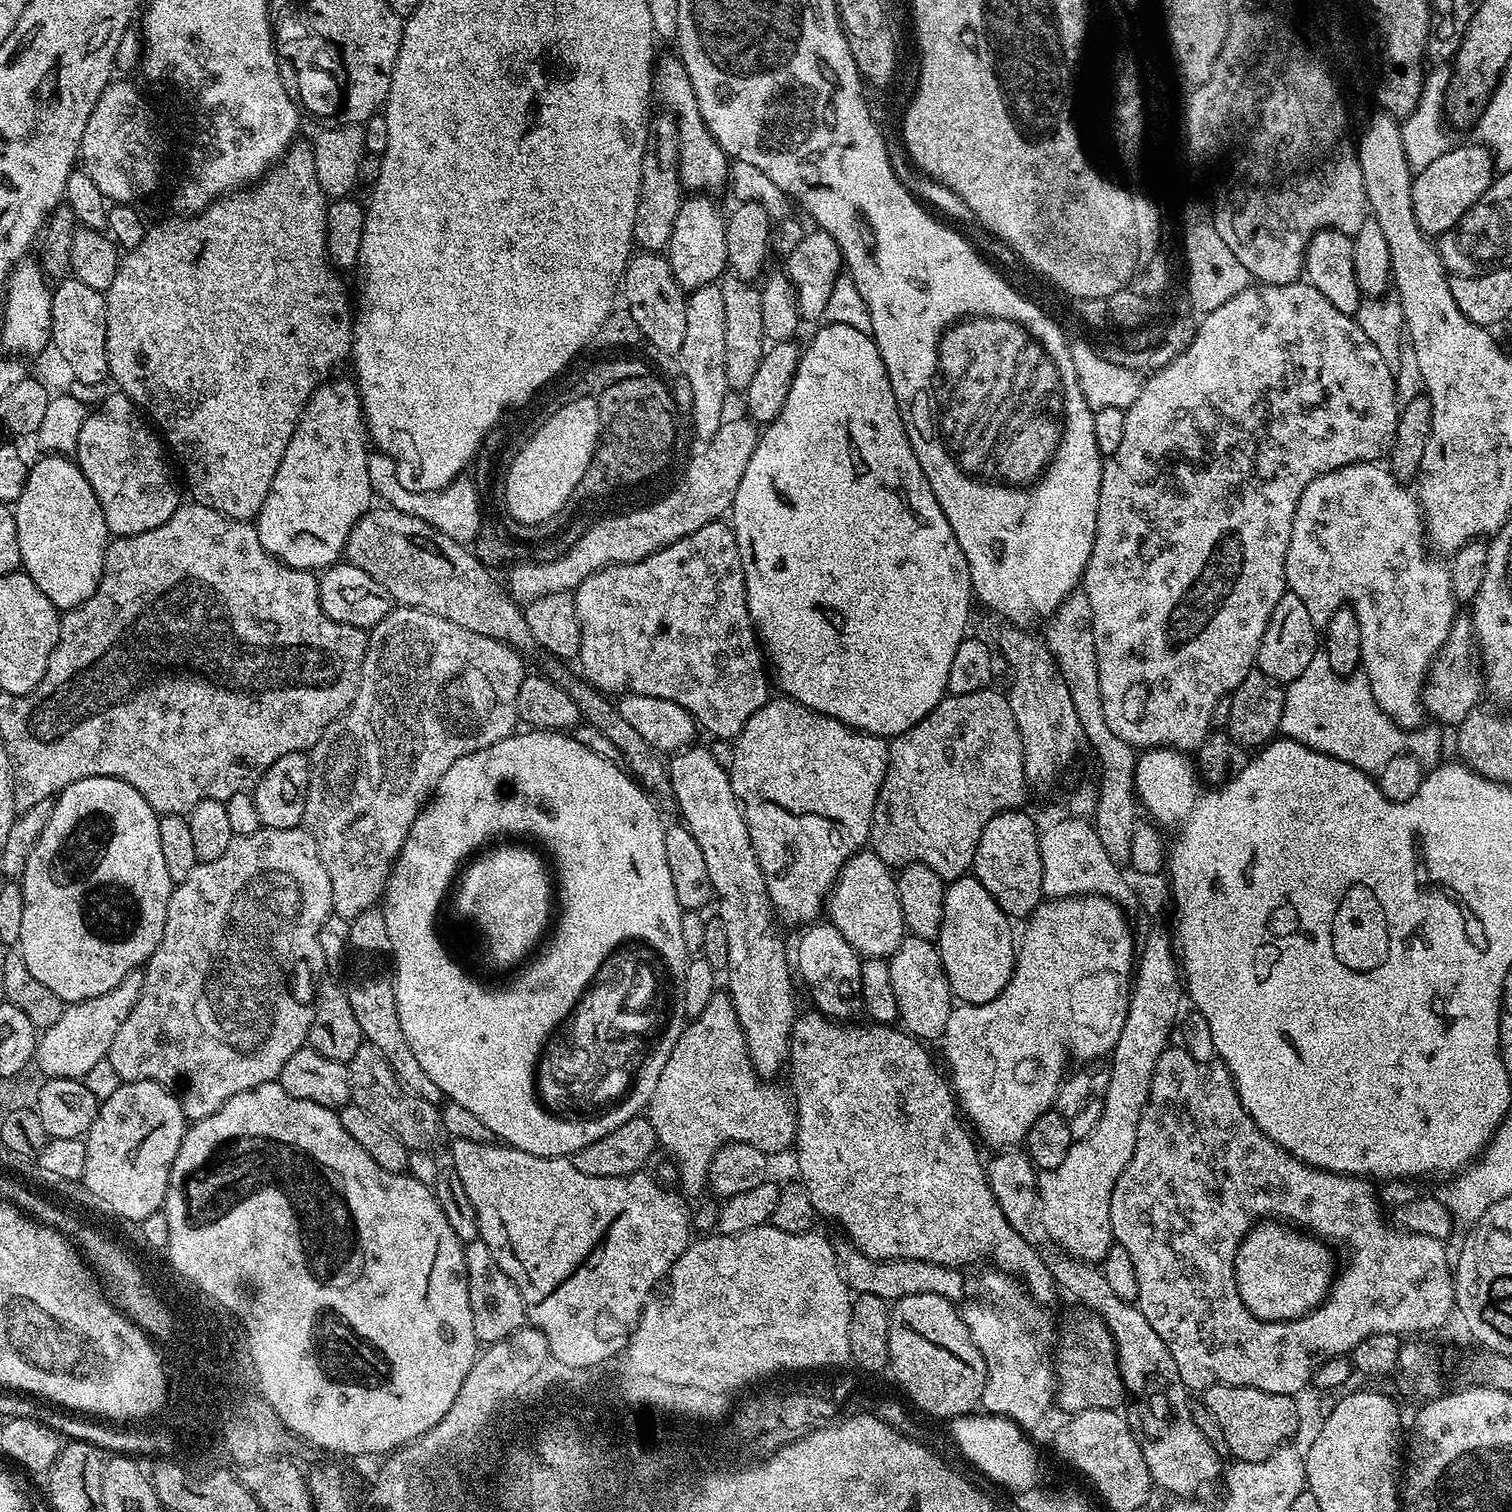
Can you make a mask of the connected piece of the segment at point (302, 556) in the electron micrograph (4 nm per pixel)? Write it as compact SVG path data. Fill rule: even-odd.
M336 379L317 386L306 402L266 502L254 518L263 548L291 568L324 570L334 564L358 518L374 504L360 394L351 379Z

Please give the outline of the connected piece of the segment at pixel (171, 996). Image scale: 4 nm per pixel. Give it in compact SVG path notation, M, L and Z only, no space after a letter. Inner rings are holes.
M257 827L257 832L248 832L245 836L233 835L230 846L222 853L222 858L197 862L194 870L185 880L179 881L172 889L172 897L166 910L166 926L162 930L162 942L154 950L154 954L143 965L144 985L140 991L138 1002L134 1002L134 1010L126 1014L126 1022L118 1026L118 1034L114 1034L114 1042L110 1042L110 1050L106 1059L114 1066L114 1074L118 1074L121 1082L130 1080L153 1080L166 1088L172 1089L180 1098L180 1105L185 1117L195 1122L217 1112L234 1094L242 1094L254 1086L271 1084L277 1079L290 1059L294 1050L305 1047L308 1039L308 1027L312 1021L312 1004L303 1004L292 997L288 989L288 979L292 976L292 967L299 960L312 960L322 957L322 946L318 942L318 934L322 930L322 922L333 915L332 891L330 890L330 874L326 874L326 866L322 866L322 858L318 854L318 846L307 828L265 828Z

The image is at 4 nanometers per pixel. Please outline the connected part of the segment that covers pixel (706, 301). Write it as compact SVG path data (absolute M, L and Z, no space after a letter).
M719 283L691 289L686 299L686 334L682 337L678 361L692 395L692 428L700 442L707 442L718 434L726 419L724 399L730 395L726 382L726 309Z

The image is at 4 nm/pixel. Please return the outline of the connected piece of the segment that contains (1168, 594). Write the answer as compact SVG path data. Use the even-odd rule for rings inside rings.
M1307 282L1245 288L1199 321L1196 336L1180 357L1143 381L1138 398L1125 411L1122 442L1118 450L1104 460L1094 544L1082 581L1082 591L1092 611L1102 713L1110 730L1122 742L1131 744L1136 750L1175 748L1185 754L1195 753L1204 745L1210 736L1208 723L1220 699L1222 704L1225 698L1231 697L1233 690L1253 671L1262 634L1266 634L1266 622L1270 622L1270 614L1274 614L1274 606L1278 606L1278 598L1282 598L1286 590L1286 550L1290 546L1294 510L1298 510L1302 490L1306 490L1314 478L1347 464L1379 461L1392 446L1397 415L1393 367L1382 358L1353 317L1342 314L1342 310L1334 310L1334 306Z

